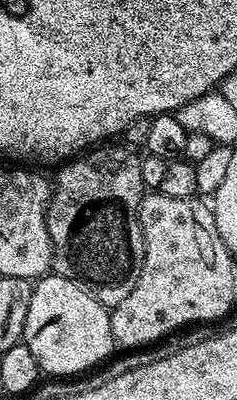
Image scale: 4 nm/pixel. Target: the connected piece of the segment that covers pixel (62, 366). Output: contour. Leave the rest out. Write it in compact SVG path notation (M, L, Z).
M49 273L33 285L22 342L34 352L45 375L80 374L106 361L114 351L109 307L94 300L74 280Z

